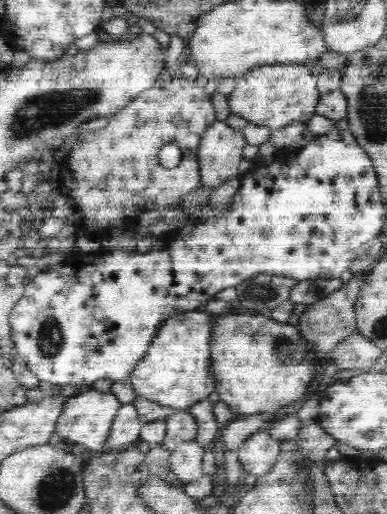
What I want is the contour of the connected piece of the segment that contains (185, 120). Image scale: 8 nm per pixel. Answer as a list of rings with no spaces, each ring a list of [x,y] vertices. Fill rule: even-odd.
[[[177,67],[170,68],[157,81],[154,88],[149,88],[142,95],[127,104],[126,108],[108,116],[108,123],[98,130],[83,131],[66,155],[66,160],[59,164],[61,190],[75,200],[76,208],[81,208],[87,216],[89,226],[107,226],[109,222],[119,222],[133,218],[143,212],[143,202],[157,188],[171,188],[171,207],[180,207],[181,198],[202,185],[202,166],[199,163],[198,150],[203,133],[215,122],[216,110],[212,95],[205,88],[197,86],[194,80],[178,76]],[[165,144],[175,144],[181,149],[181,162],[175,168],[164,168],[159,162],[159,150]]]

